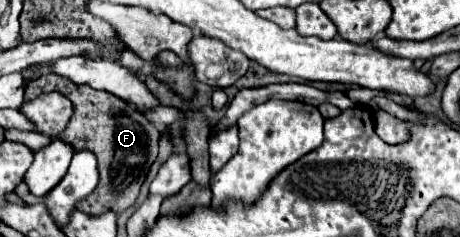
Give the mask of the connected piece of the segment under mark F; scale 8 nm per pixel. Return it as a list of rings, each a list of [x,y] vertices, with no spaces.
[[[54,73],[28,81],[24,87],[24,101],[30,101],[40,93],[48,91],[58,91],[74,103],[74,115],[66,127],[66,133],[62,133],[60,139],[72,143],[78,151],[92,149],[98,155],[100,165],[98,191],[94,191],[90,199],[84,199],[84,203],[78,203],[78,211],[88,215],[102,215],[106,211],[120,213],[126,207],[130,207],[136,201],[138,191],[146,179],[146,173],[158,155],[160,131],[156,129],[156,125],[150,123],[140,111],[136,111],[120,97],[110,95],[108,91],[96,91],[86,85],[76,85],[74,81],[62,79]]]

